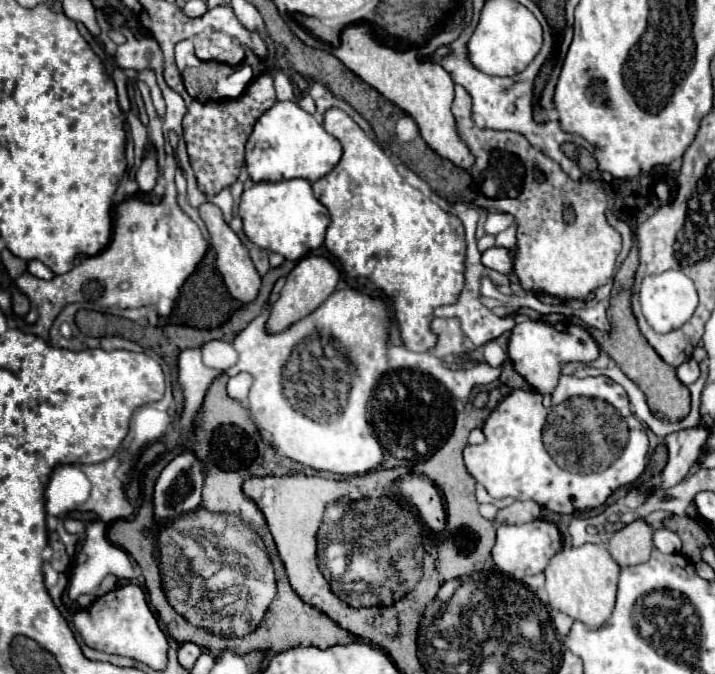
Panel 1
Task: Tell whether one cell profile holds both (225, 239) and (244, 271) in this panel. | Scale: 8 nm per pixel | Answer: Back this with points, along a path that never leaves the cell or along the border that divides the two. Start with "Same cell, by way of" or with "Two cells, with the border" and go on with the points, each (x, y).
Same cell, by way of (230, 255)

